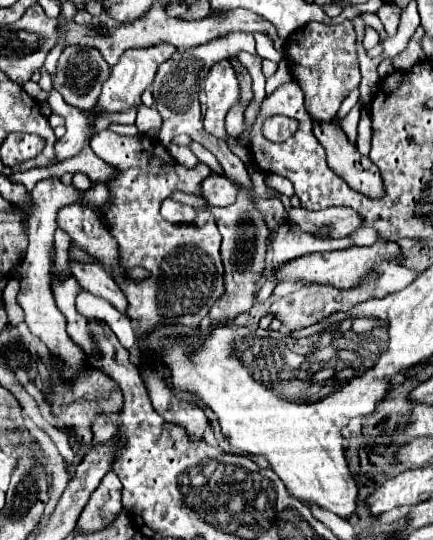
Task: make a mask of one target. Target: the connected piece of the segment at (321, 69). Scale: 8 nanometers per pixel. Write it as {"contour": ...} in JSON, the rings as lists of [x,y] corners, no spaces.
{"contour":[[[311,21],[297,29],[287,39],[287,59],[291,63],[293,79],[305,93],[305,109],[315,121],[333,121],[343,99],[359,85],[359,61],[355,53],[355,31],[351,21],[325,25]]]}

